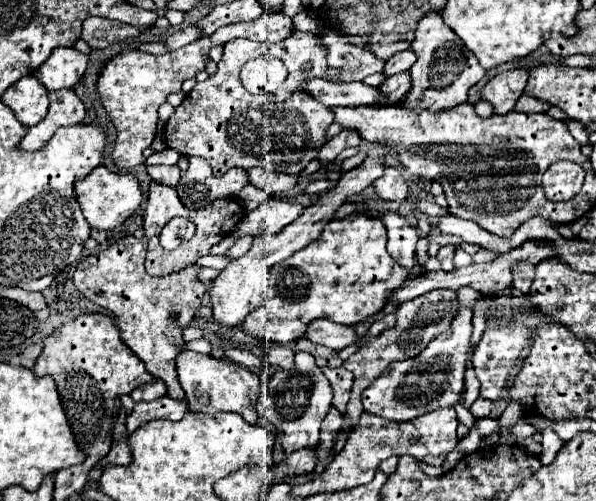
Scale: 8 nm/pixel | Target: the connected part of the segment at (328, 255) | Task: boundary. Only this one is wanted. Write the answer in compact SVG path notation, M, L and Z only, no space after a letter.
M351 215L333 219L321 237L289 259L273 267L269 297L243 323L243 329L271 343L295 343L315 319L331 319L343 325L357 325L379 313L397 287L411 277L387 253L387 231L381 219Z

